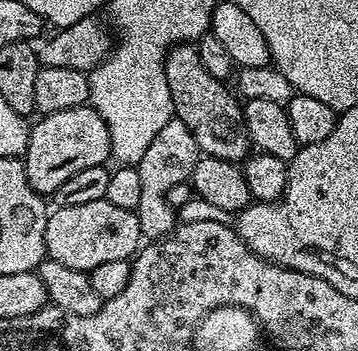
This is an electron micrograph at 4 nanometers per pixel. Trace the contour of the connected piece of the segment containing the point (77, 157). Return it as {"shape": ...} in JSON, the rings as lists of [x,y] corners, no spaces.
{"shape":[[[89,104],[72,107],[68,111],[48,113],[37,119],[38,122],[30,125],[30,138],[24,154],[28,183],[32,183],[32,187],[37,193],[52,195],[56,191],[56,187],[60,187],[60,183],[65,183],[71,175],[76,175],[76,171],[84,171],[84,167],[106,165],[111,160],[110,132],[102,116]]]}

